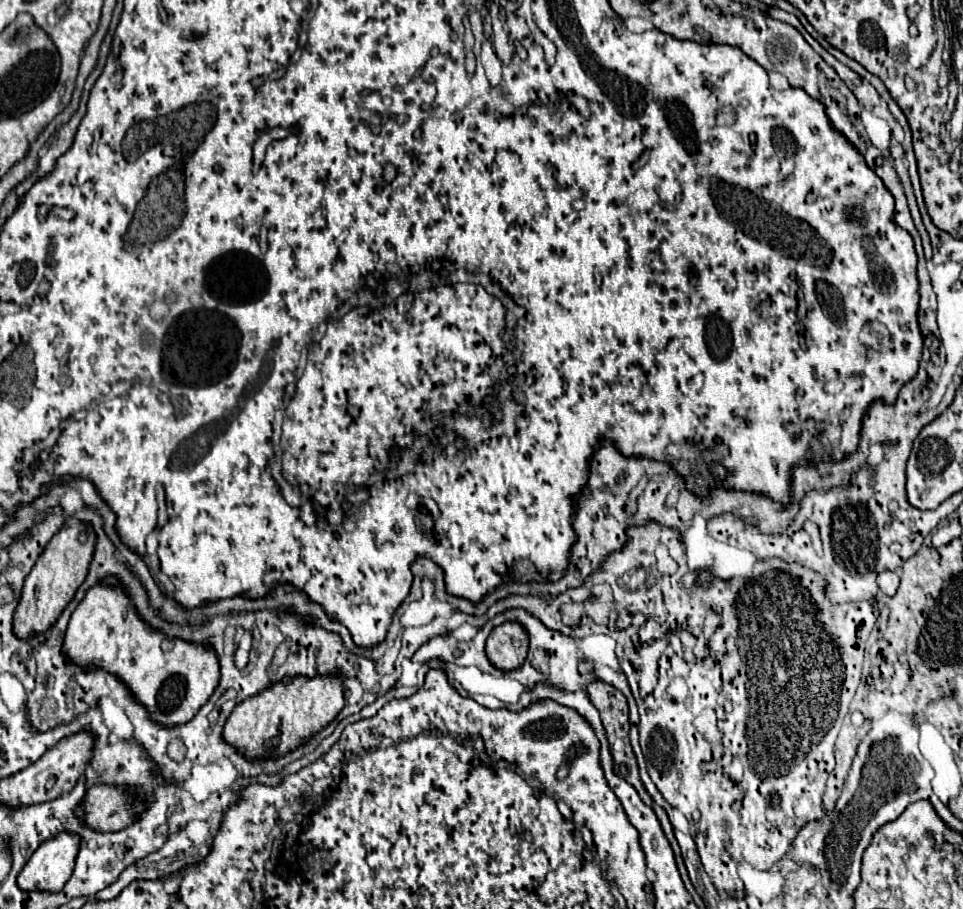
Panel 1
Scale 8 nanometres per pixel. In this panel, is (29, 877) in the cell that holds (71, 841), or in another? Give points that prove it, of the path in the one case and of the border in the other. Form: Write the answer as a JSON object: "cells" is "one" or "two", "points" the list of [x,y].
{"cells":"one","points":[[37,859]]}

